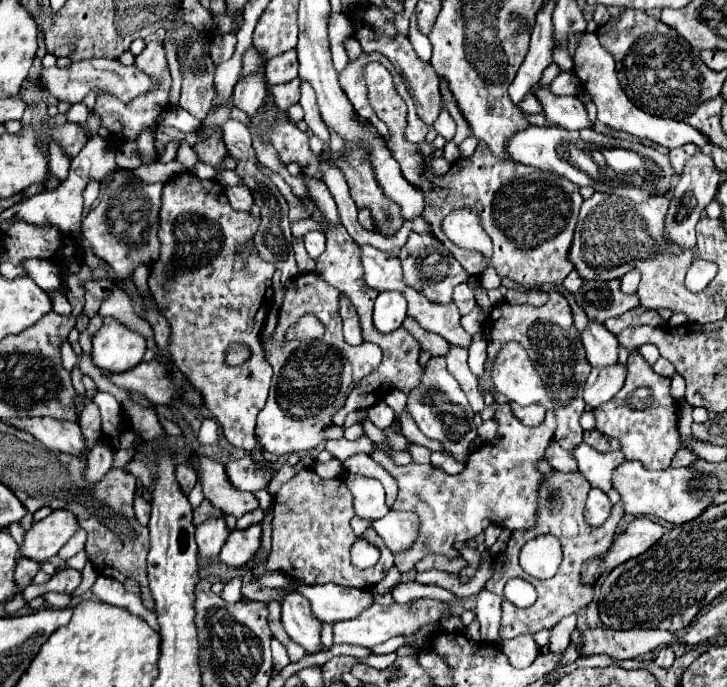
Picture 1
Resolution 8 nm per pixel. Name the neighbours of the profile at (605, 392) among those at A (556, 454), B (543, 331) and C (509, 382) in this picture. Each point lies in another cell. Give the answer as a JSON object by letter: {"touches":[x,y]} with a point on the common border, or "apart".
{"A":"apart","B":{"touches":[582,389]},"C":"apart"}

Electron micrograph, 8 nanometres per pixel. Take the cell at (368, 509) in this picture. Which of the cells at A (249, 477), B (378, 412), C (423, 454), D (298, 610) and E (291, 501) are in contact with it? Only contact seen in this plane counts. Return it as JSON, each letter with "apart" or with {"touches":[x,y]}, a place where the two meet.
{"A":"apart","B":"apart","C":"apart","D":"apart","E":{"touches":[351,494]}}

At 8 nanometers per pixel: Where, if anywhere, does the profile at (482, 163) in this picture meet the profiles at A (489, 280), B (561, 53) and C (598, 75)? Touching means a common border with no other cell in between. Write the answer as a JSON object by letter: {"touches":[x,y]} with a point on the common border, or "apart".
{"A":{"touches":[493,271]},"B":"apart","C":"apart"}

